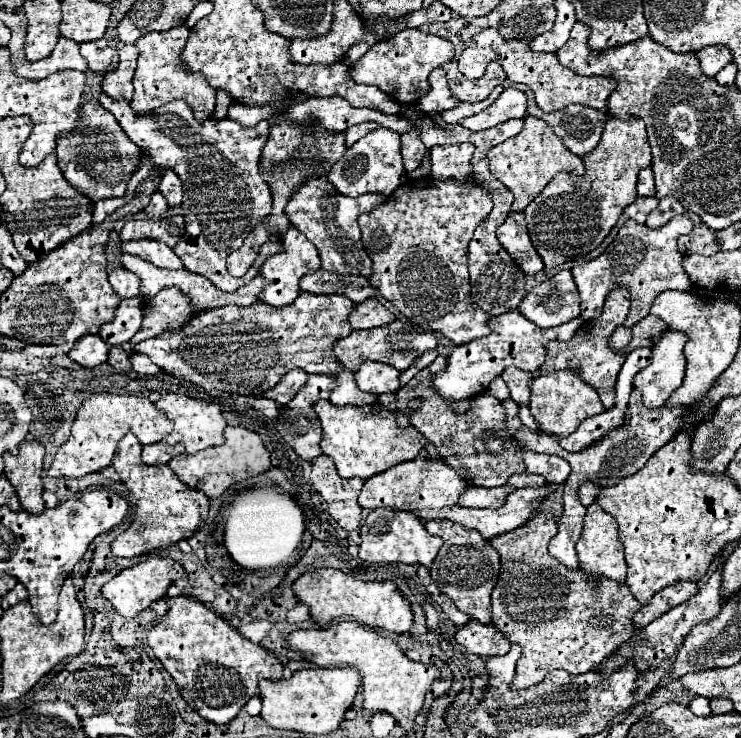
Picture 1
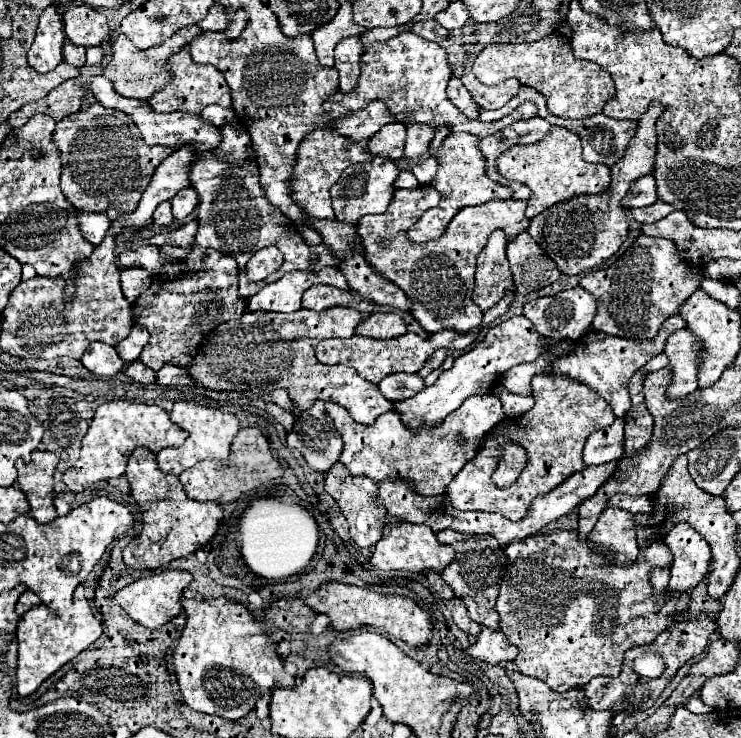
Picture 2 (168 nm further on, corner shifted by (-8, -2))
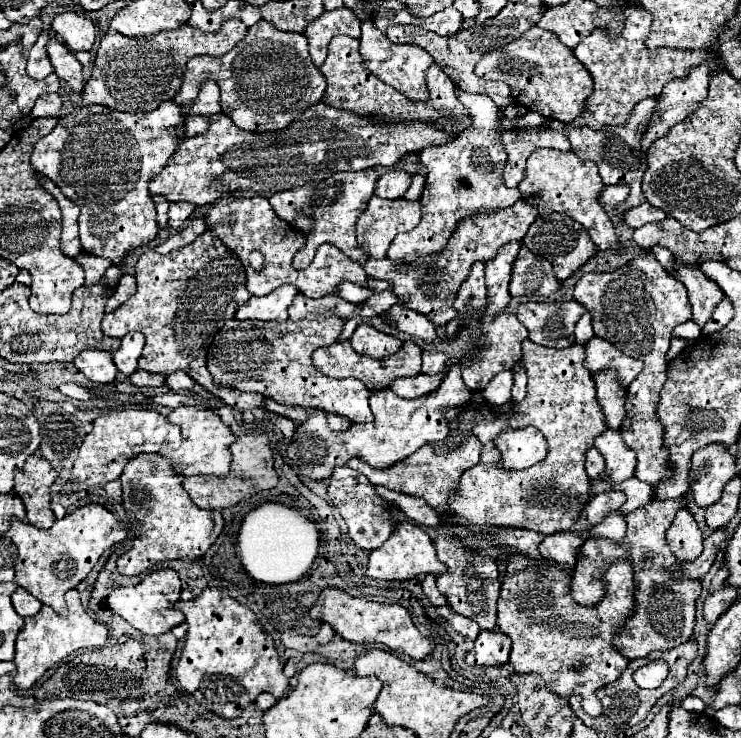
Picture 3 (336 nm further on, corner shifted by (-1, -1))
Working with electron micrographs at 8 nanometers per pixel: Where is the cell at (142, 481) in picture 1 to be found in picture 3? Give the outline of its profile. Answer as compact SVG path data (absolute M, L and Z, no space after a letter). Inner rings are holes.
M145 453L135 455L121 475L123 485L123 507L133 519L133 547L117 557L119 573L125 577L141 575L149 565L169 561L169 559L189 559L195 561L205 555L205 551L215 543L215 519L207 509L199 509L189 503L183 489L183 477L177 475L167 459L161 455Z

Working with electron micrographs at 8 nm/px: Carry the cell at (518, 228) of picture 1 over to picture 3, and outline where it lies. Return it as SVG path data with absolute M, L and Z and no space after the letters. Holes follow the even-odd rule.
M521 245L521 251L513 263L509 289L513 297L551 295L559 289L559 281L553 275L553 267L549 261L533 255L525 245Z

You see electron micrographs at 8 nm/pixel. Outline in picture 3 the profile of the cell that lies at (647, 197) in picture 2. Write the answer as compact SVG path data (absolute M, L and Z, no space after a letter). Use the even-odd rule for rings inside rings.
M607 185L603 189L603 193L599 195L603 209L609 213L615 207L619 207L621 203L625 203L625 199L629 197L629 185Z

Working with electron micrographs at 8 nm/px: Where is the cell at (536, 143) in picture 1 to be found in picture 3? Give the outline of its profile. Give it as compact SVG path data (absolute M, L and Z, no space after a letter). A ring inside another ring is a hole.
M537 149L533 151L533 155L529 155L527 167L525 167L525 179L519 183L517 189L521 191L523 199L529 205L537 207L541 217L549 215L551 211L567 213L569 217L577 219L581 225L587 227L593 243L597 243L601 251L619 249L613 223L597 199L597 195L605 189L605 185L601 183L597 165L593 161L583 161L573 151Z

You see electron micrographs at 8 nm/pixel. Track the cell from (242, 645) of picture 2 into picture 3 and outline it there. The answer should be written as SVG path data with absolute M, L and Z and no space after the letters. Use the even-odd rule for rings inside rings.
M205 589L191 601L177 601L175 607L183 611L189 625L175 671L183 693L223 719L237 719L243 707L253 703L263 691L275 699L287 693L289 679L283 673L275 641L261 629L251 609L219 589Z

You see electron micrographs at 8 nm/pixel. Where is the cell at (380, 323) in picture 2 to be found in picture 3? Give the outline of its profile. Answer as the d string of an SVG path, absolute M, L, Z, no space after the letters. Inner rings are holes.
M361 323L353 337L349 339L351 347L357 351L357 353L365 353L369 357L385 357L385 355L391 355L395 351L399 351L399 347L403 345L401 339L397 339L395 335L387 335L387 333L381 333L377 331L373 325L369 323Z

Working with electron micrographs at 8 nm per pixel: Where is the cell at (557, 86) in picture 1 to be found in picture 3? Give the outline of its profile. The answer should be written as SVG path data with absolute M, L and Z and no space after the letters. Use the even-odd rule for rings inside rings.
M531 27L507 47L489 51L475 65L475 73L483 79L505 81L515 103L563 123L573 123L585 111L587 97L593 93L593 77L585 71L585 65L581 65L573 51L565 47L555 33L541 27Z

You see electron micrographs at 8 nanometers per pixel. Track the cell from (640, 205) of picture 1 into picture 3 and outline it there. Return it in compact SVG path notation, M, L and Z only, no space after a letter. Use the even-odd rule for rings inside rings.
M647 201L641 203L641 205L637 205L637 207L633 207L633 209L629 209L629 211L625 211L625 223L627 223L631 229L637 229L637 227L641 227L641 225L645 225L645 223L663 221L665 217L667 217L665 211L661 211L661 209L653 207L653 205L649 205Z

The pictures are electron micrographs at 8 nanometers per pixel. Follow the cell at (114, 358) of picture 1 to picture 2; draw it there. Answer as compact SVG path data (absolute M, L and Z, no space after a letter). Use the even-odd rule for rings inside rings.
M140 360L136 364L130 364L126 368L126 376L132 378L134 382L140 382L140 384L152 384L152 382L156 382L156 372L150 370L148 366L144 366Z

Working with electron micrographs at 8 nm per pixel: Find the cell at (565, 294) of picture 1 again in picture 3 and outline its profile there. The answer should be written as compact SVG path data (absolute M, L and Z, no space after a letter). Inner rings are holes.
M555 301L555 303L521 303L517 319L527 327L533 343L563 349L575 343L575 323L587 313L583 303Z

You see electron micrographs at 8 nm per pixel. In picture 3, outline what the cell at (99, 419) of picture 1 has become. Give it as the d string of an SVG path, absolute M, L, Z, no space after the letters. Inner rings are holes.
M111 409L93 421L93 431L85 435L79 457L75 459L71 479L63 485L63 493L105 485L119 479L125 463L137 453L157 453L163 445L179 445L181 431L153 409Z

